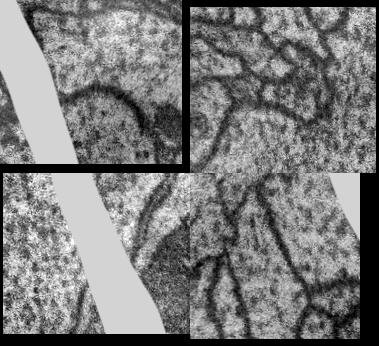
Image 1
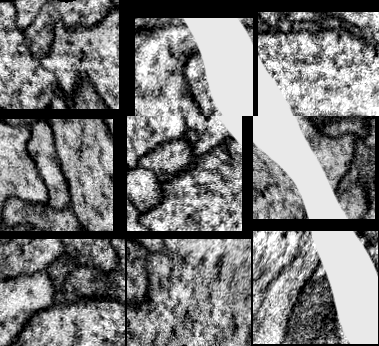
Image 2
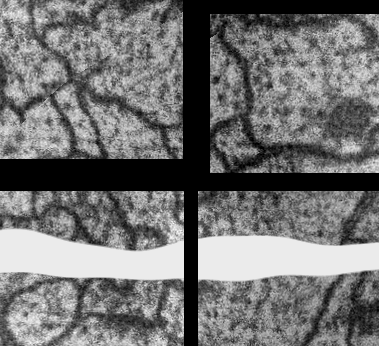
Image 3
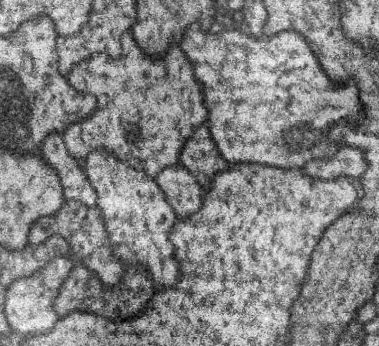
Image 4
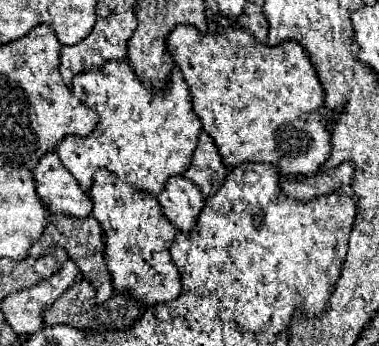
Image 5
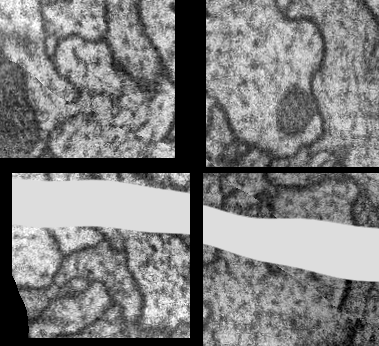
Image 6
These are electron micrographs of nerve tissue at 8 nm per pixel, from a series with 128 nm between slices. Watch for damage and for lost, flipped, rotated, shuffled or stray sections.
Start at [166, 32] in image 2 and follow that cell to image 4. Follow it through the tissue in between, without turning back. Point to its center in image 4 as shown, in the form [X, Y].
[147, 108]

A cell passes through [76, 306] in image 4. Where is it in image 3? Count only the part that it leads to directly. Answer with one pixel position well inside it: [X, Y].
[99, 298]

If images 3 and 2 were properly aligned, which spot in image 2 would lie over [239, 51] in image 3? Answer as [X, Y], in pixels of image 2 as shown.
[190, 98]

